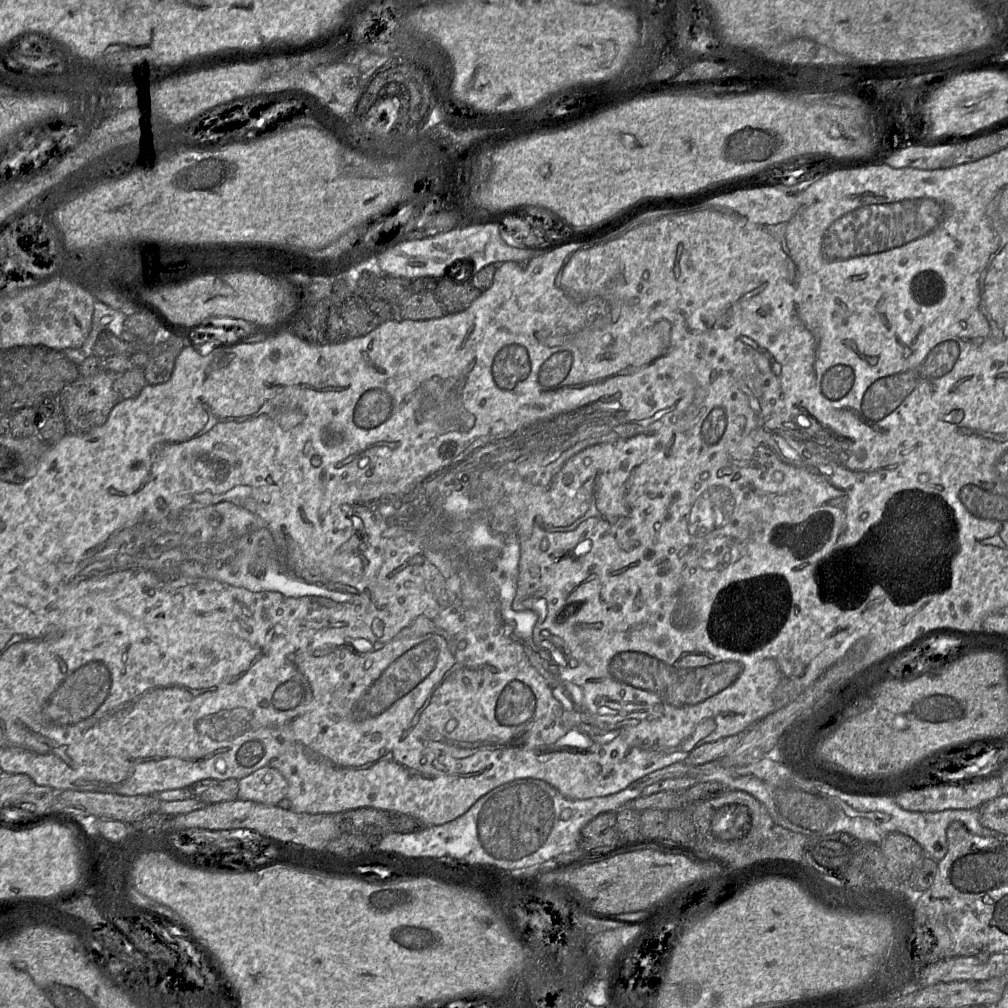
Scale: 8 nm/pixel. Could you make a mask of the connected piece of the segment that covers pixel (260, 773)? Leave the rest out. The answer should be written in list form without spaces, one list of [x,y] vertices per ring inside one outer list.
[[[264,766],[238,780],[238,799],[277,805],[287,797],[288,783],[275,768]]]

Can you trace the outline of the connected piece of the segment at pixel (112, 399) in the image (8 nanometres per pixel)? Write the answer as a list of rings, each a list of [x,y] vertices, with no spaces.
[[[102,372],[94,376],[79,377],[59,393],[59,402],[66,420],[67,433],[83,434],[103,425],[112,409],[122,400],[114,390],[117,375]]]

